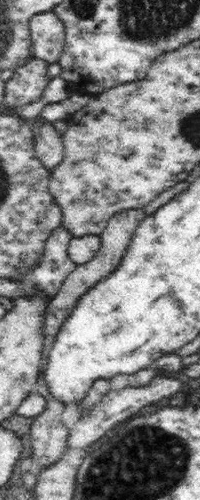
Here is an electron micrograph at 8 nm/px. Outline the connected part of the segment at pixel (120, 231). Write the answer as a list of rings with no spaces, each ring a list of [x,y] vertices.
[[[135,208],[115,213],[108,220],[104,231],[99,235],[101,246],[94,259],[91,259],[88,263],[84,263],[83,266],[77,266],[72,271],[72,274],[66,277],[66,280],[59,287],[58,293],[50,301],[47,309],[46,326],[42,327],[42,334],[46,334],[46,338],[50,337],[54,339],[54,336],[57,336],[58,331],[61,330],[65,319],[71,314],[71,311],[74,311],[75,305],[82,295],[90,288],[93,288],[98,282],[112,275],[120,267],[123,255],[129,246],[134,232],[138,229],[140,222],[146,218],[147,216],[144,214],[144,211]]]

